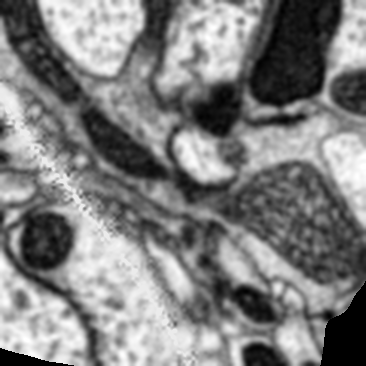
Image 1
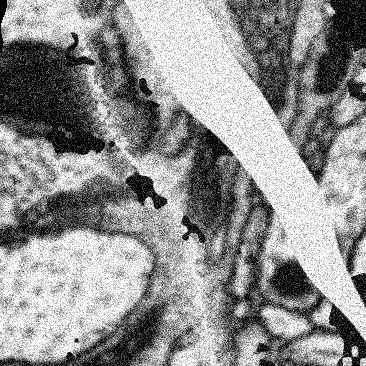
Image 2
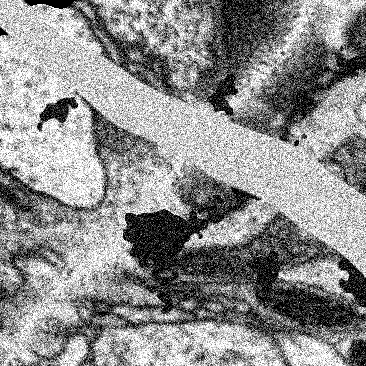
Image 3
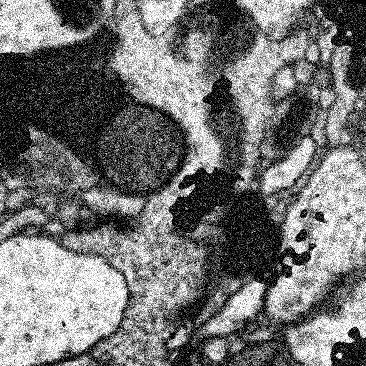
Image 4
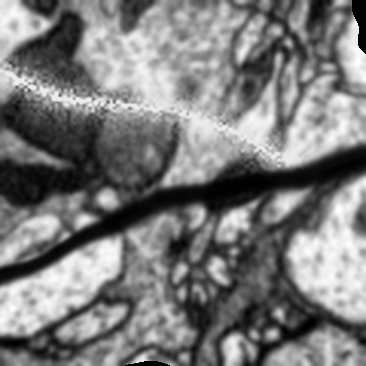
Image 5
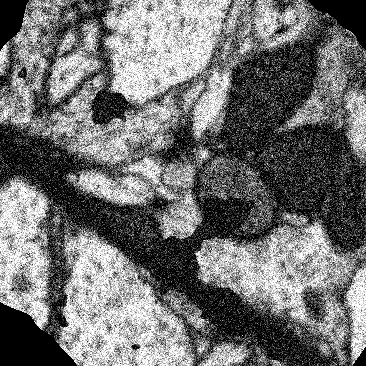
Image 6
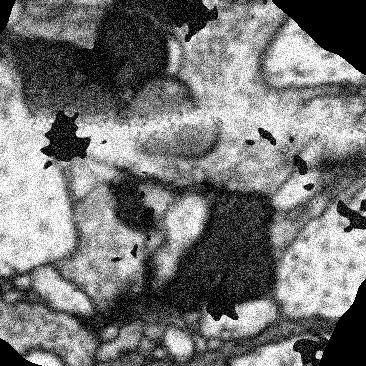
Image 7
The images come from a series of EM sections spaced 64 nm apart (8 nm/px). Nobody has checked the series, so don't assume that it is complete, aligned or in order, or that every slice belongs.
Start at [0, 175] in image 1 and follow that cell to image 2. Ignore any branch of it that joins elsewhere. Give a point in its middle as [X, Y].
[252, 342]

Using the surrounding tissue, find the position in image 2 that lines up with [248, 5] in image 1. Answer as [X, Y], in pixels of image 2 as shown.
[31, 150]

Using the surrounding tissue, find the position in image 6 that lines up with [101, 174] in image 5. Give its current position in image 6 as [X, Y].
[231, 150]

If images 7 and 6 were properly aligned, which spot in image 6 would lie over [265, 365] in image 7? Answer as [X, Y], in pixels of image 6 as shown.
[27, 222]

